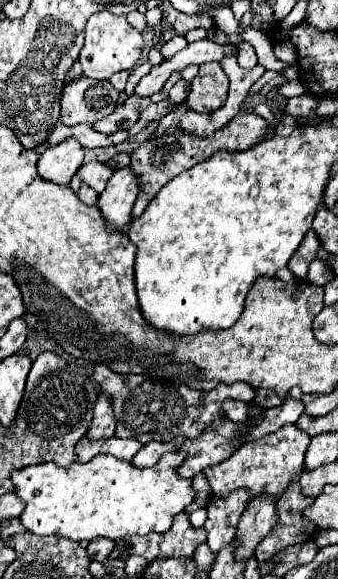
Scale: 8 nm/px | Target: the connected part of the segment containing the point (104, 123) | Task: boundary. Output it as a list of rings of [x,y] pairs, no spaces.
[[[137,95],[129,97],[123,105],[119,105],[111,115],[93,123],[93,129],[99,133],[115,133],[121,129],[131,129],[133,123],[139,119],[139,113],[149,105],[149,99],[141,99]]]

